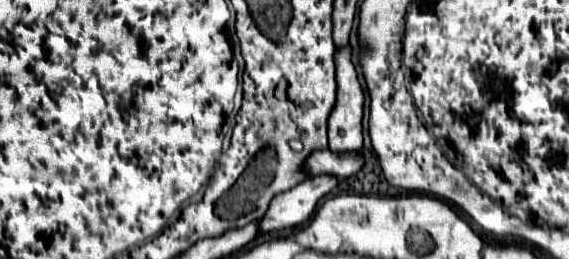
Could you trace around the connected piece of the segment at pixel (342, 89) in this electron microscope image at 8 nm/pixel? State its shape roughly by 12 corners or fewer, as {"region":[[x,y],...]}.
{"region":[[351,48],[335,52],[337,102],[329,116],[329,150],[363,148],[363,90]]}

